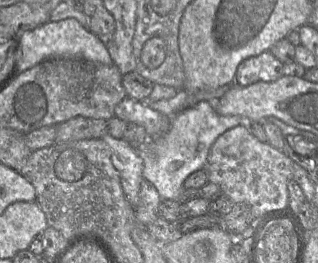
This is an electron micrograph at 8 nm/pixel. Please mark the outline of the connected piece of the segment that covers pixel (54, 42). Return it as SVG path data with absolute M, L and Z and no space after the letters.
M67 18L58 22L49 20L35 29L22 32L17 41L20 48L19 69L22 72L53 58L79 59L104 65L113 63L106 44L74 18Z

